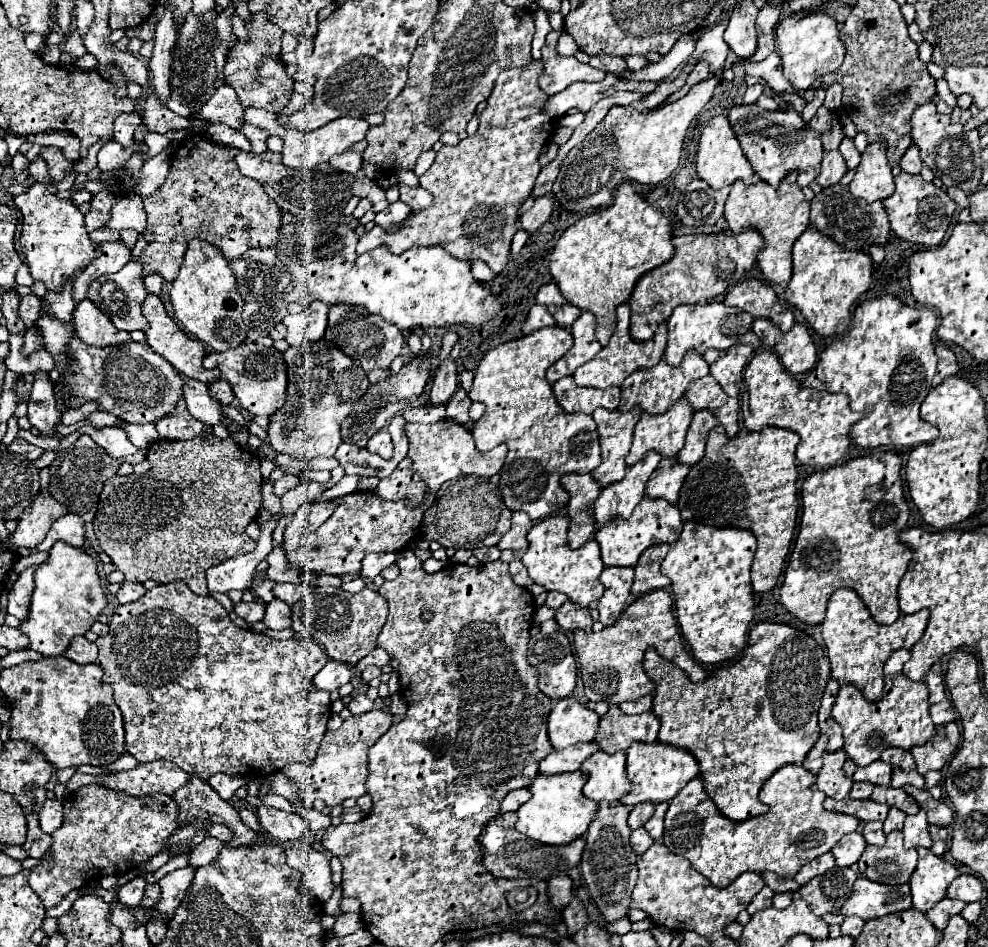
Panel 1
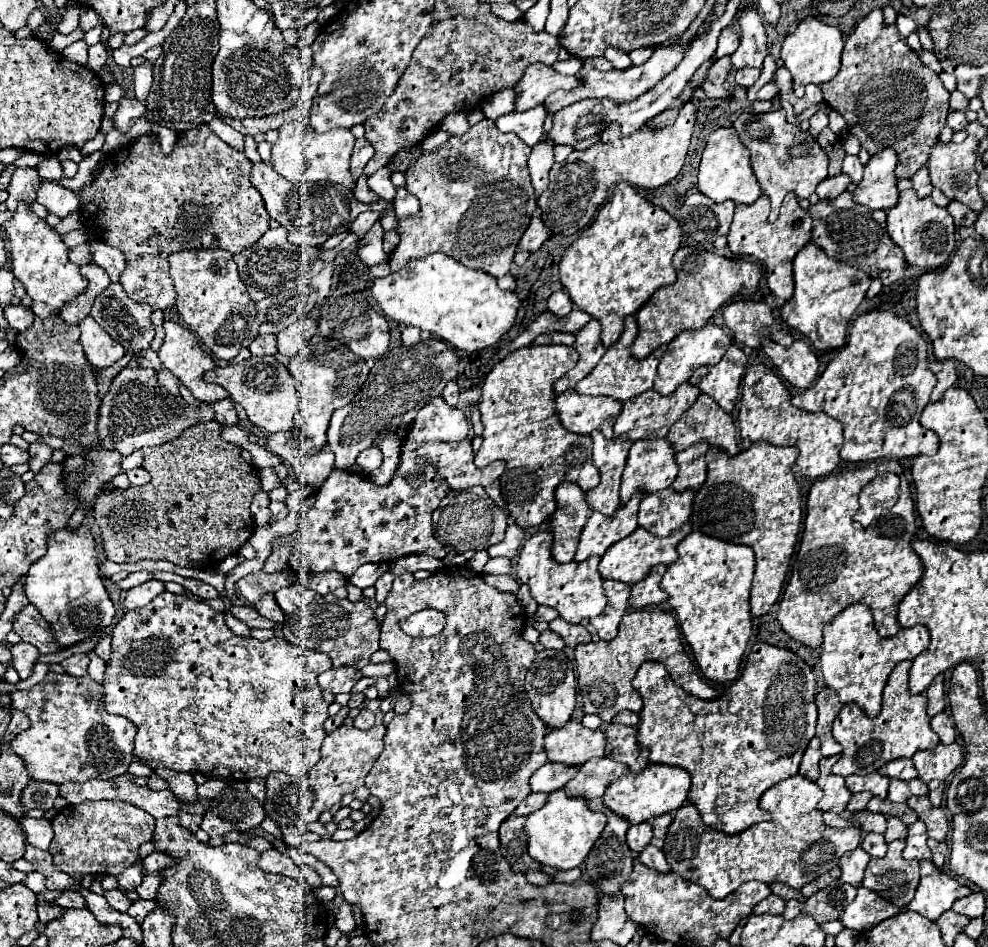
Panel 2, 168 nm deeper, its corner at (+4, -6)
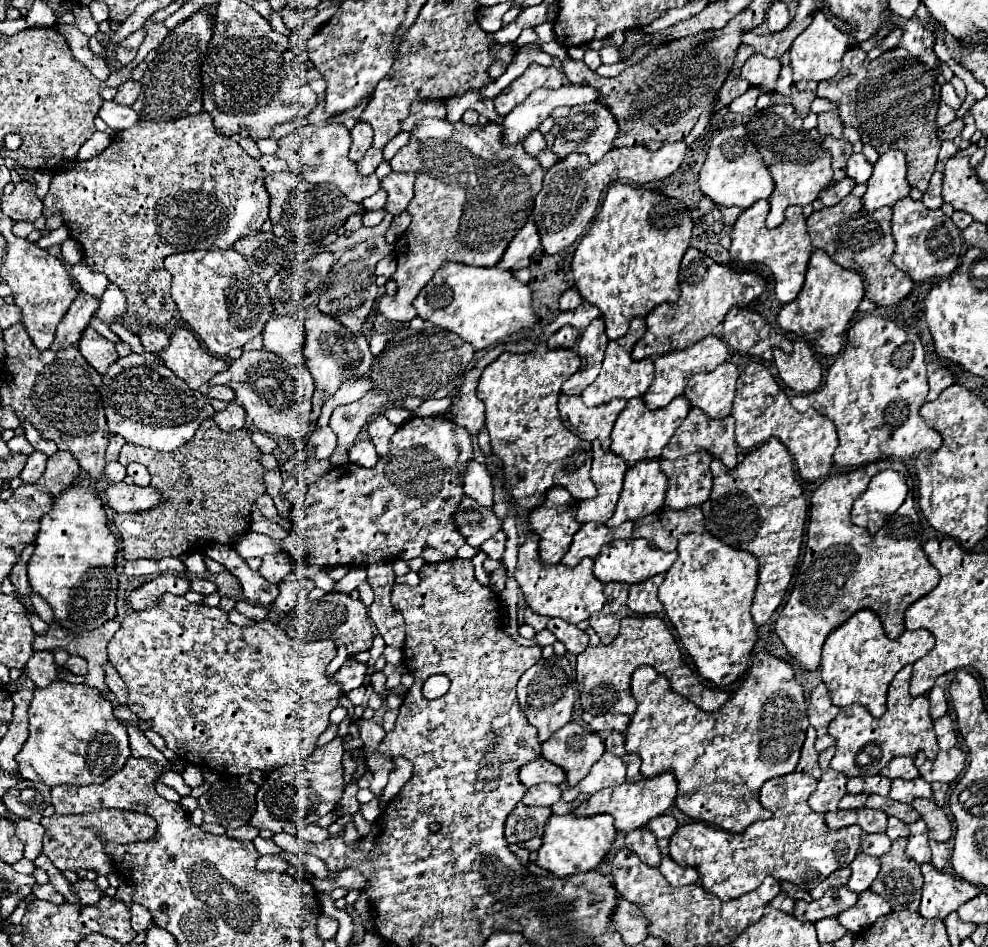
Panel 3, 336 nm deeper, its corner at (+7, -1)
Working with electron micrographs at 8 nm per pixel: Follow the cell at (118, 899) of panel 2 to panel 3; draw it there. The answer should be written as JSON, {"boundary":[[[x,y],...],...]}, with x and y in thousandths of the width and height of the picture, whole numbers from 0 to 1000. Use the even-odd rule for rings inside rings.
{"boundary":[[[91,929],[77,931],[77,944],[79,944],[81,952],[85,952],[87,957],[97,955],[101,948],[105,948],[105,942],[97,936],[97,931],[91,931]]]}

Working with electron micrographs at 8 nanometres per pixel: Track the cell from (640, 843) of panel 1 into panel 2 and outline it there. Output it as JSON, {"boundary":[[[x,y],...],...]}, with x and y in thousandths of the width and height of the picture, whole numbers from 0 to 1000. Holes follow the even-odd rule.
{"boundary":[[[661,892],[653,894],[653,899],[647,901],[645,905],[647,905],[649,911],[653,911],[655,916],[659,916],[659,918],[663,918],[663,920],[667,920],[667,922],[679,922],[679,916],[675,913],[673,901],[671,901],[669,897],[661,894]]]}

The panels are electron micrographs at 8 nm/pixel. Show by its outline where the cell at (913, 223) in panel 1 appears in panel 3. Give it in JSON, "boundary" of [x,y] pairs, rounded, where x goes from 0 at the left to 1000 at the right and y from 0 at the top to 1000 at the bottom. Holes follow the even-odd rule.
{"boundary":[[[921,207],[909,211],[903,218],[903,247],[907,253],[903,277],[911,285],[917,285],[921,294],[925,294],[925,298],[935,298],[947,291],[960,291],[972,277],[972,243],[962,230],[955,230],[955,224],[951,220],[941,222],[931,211],[923,211]]]}

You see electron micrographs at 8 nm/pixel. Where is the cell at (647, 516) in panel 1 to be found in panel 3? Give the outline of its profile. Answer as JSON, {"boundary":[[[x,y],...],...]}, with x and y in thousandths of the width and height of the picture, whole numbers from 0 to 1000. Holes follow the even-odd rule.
{"boundary":[[[636,568],[636,570],[623,570],[611,577],[611,581],[603,587],[601,591],[601,608],[613,617],[613,615],[634,615],[634,617],[644,617],[652,615],[662,606],[672,606],[682,591],[686,589],[684,583],[672,583],[664,581],[660,572],[654,572],[654,568]]]}

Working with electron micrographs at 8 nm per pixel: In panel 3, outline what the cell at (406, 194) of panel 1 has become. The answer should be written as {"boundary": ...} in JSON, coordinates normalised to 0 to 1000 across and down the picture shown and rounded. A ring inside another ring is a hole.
{"boundary":[[[397,182],[387,190],[389,201],[393,203],[393,213],[391,213],[391,224],[403,228],[405,224],[411,222],[413,213],[419,207],[419,184],[417,182]]]}

